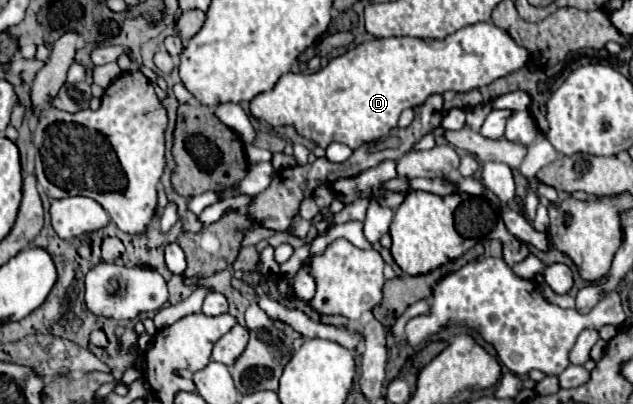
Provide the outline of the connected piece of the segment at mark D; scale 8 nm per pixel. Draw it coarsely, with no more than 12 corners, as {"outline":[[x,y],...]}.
{"outline":[[492,22],[374,38],[250,110],[356,150],[404,108],[520,70]]}

